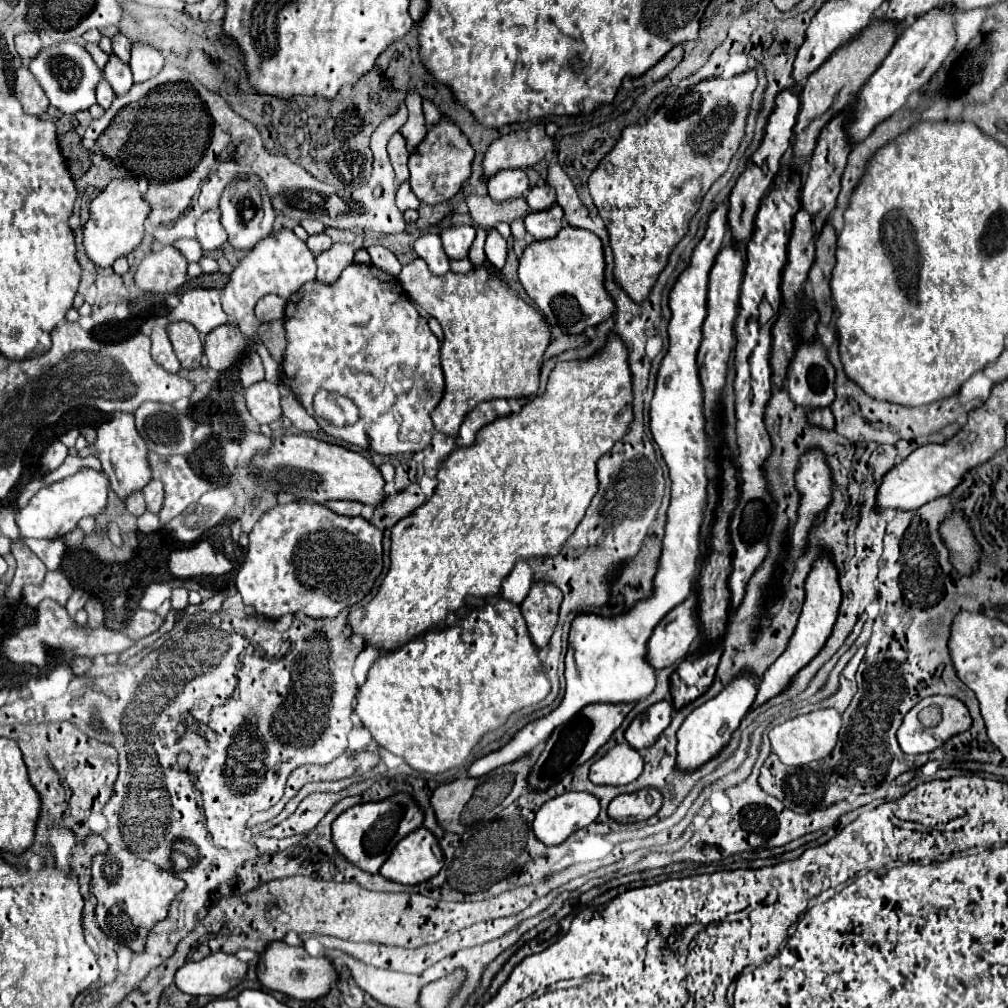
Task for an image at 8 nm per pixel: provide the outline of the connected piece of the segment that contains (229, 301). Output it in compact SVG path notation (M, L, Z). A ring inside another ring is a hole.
M281 229L279 233L273 233L265 237L263 241L259 241L237 263L229 283L223 289L223 297L221 297L223 309L231 317L231 321L241 329L241 333L245 333L247 337L253 337L253 333L257 333L257 327L259 327L259 321L253 313L255 303L269 293L289 299L293 293L299 291L301 285L315 279L315 271L317 271L315 257L305 245L305 241L301 241L291 229Z

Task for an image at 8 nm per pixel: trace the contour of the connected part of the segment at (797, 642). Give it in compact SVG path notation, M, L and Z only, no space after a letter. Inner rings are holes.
M823 553L823 555L819 555L815 559L809 575L805 579L805 601L803 601L803 607L801 607L801 615L799 615L795 633L791 635L791 639L789 639L787 649L783 651L783 655L763 673L761 685L757 685L757 697L755 697L751 709L761 707L771 697L777 697L779 693L783 693L789 687L789 683L793 681L793 677L805 665L809 665L809 661L813 661L813 657L817 657L817 653L823 649L825 641L831 635L833 623L837 621L839 605L841 605L841 587L839 587L837 565L833 565L831 553Z

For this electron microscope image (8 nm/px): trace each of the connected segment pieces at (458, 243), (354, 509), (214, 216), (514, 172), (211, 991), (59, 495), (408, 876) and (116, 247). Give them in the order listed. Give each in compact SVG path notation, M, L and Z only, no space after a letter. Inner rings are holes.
M453 225L441 233L443 249L449 259L465 259L473 239L475 239L475 229L471 225L459 225L459 227Z
M329 501L327 507L339 515L349 515L349 517L361 515L361 509L363 509L363 505L357 501Z
M207 211L197 221L197 239L205 251L219 249L227 243L227 233L219 221L219 211Z
M505 169L493 177L493 181L487 183L489 197L497 203L517 199L523 195L523 191L529 187L527 173L523 169Z
M213 953L201 961L185 963L175 975L175 985L189 995L221 997L245 979L247 969L249 965L235 955Z
M83 467L71 477L41 487L27 507L19 509L15 521L23 537L35 537L35 539L63 537L71 533L83 517L89 515L95 517L103 513L107 507L107 495L109 495L109 477L103 471Z
M419 827L397 843L379 873L395 883L417 885L435 877L441 867L443 853L437 847L437 839L425 827Z
M127 175L113 179L103 193L99 193L89 207L89 219L83 225L83 247L89 261L97 267L111 267L115 259L129 255L143 239L143 221L149 215L149 205L137 191L137 181Z

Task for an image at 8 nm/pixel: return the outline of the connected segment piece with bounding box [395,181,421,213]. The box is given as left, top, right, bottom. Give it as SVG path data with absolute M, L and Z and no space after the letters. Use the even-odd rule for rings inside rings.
M407 181L399 185L397 195L395 195L395 205L397 205L397 209L399 209L401 213L405 213L407 209L417 209L417 207L421 205L419 199L413 195L413 191L411 191L411 187L409 187Z

